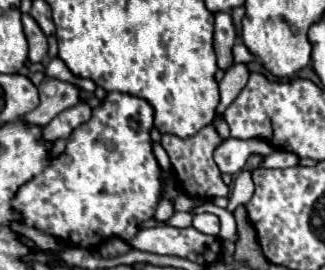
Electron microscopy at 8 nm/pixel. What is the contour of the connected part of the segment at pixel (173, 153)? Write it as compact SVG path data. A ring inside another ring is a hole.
M211 124L201 128L191 138L179 138L179 136L173 136L173 134L163 134L161 146L169 154L173 170L175 170L175 174L177 174L177 178L183 184L183 190L187 194L191 194L195 198L203 198L203 200L211 200L215 196L227 196L229 194L229 186L223 182L221 172L219 172L219 168L213 160L213 150L217 148L219 142L221 142L221 138Z

